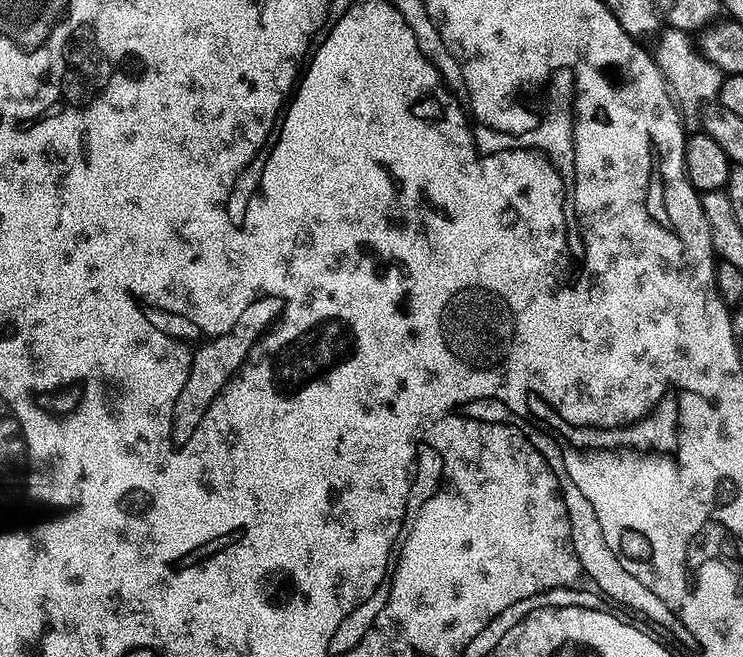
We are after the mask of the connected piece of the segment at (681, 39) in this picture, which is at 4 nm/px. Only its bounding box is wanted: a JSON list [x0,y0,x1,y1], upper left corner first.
[654,27,726,135]

